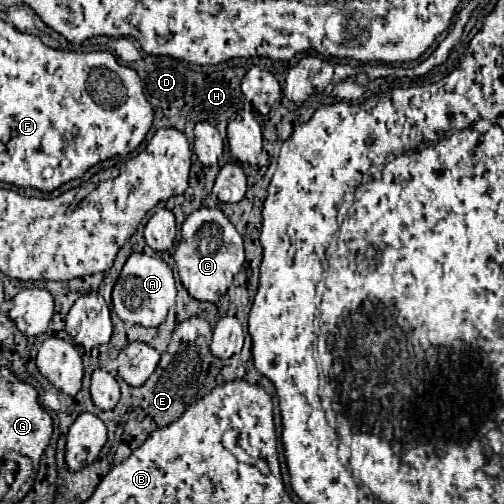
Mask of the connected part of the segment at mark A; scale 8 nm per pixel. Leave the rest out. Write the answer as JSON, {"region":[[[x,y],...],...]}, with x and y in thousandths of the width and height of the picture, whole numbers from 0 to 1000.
{"region":[[[260,504],[224,567],[228,623],[248,639],[300,651],[300,647],[315,647],[331,631],[335,611],[343,607],[347,607],[343,536],[319,512],[292,508],[292,504]]]}

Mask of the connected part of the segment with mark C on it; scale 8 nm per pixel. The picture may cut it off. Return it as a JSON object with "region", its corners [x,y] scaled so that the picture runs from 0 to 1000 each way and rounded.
{"region":[[[435,413],[387,417],[363,440],[359,480],[347,496],[347,520],[355,552],[375,587],[395,599],[435,599],[462,560],[462,548],[486,520],[482,472]]]}

